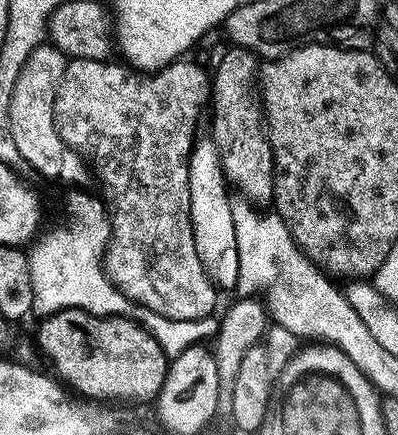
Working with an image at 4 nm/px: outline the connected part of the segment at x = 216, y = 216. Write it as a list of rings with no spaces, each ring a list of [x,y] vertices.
[[[211,137],[198,138],[189,159],[189,184],[191,185],[192,232],[199,261],[215,287],[220,290],[236,290],[239,279],[238,237],[235,234],[234,200],[222,161],[219,160],[218,146]]]

